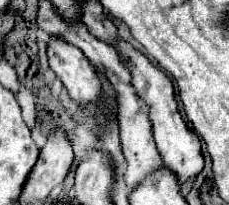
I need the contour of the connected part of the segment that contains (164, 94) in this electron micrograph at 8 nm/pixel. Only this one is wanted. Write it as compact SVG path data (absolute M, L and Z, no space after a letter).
M118 40L118 42L114 42L114 48L120 54L122 64L130 70L134 90L138 92L138 96L142 96L142 100L148 106L148 116L152 122L154 140L156 140L156 146L158 146L158 152L160 152L164 164L178 174L182 184L184 182L192 184L194 176L204 168L204 160L200 154L200 140L192 130L188 130L186 122L182 120L182 116L178 112L178 104L174 98L174 88L172 88L170 78L162 70L152 66L150 60L144 54L140 54L136 48L132 48L128 42Z

